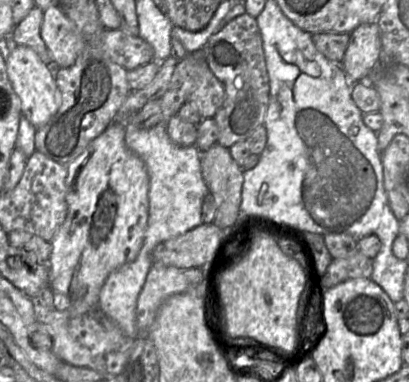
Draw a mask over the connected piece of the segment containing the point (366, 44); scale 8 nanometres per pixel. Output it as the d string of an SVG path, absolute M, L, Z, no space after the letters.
M363 23L350 33L349 44L342 61L352 83L366 82L371 71L382 59L380 29L375 23Z

